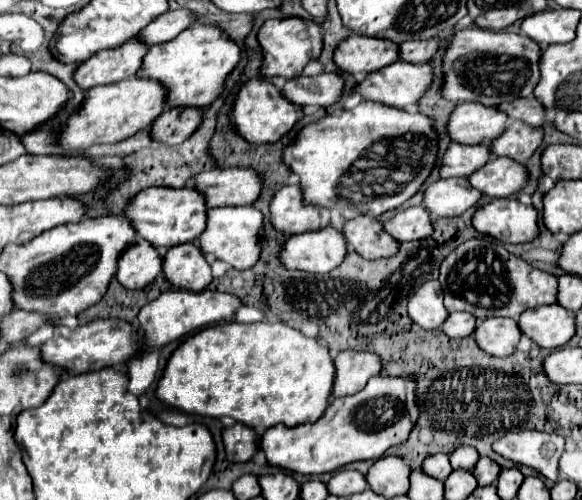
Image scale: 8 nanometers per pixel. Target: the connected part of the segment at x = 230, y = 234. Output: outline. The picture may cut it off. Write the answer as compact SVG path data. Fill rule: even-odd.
M216 207L208 209L208 225L198 241L206 255L212 253L234 269L250 269L258 263L262 253L260 235L264 235L264 215L256 207Z

